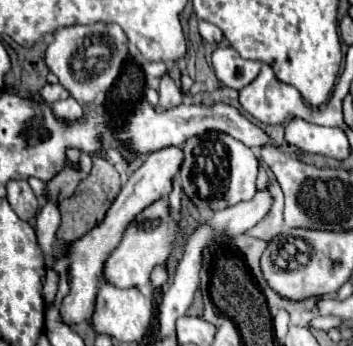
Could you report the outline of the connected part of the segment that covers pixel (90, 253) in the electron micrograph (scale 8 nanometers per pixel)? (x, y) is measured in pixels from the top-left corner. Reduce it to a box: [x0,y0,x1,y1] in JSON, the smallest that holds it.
[58,147,182,325]

